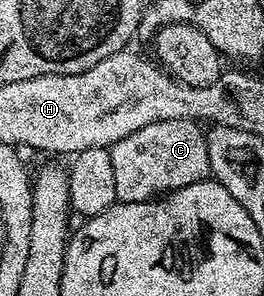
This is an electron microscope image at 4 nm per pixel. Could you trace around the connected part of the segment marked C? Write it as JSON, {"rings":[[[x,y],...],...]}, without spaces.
{"rings":[[[192,119],[155,121],[109,147],[118,200],[145,205],[171,191],[206,182],[211,175],[206,132],[197,127]]]}

